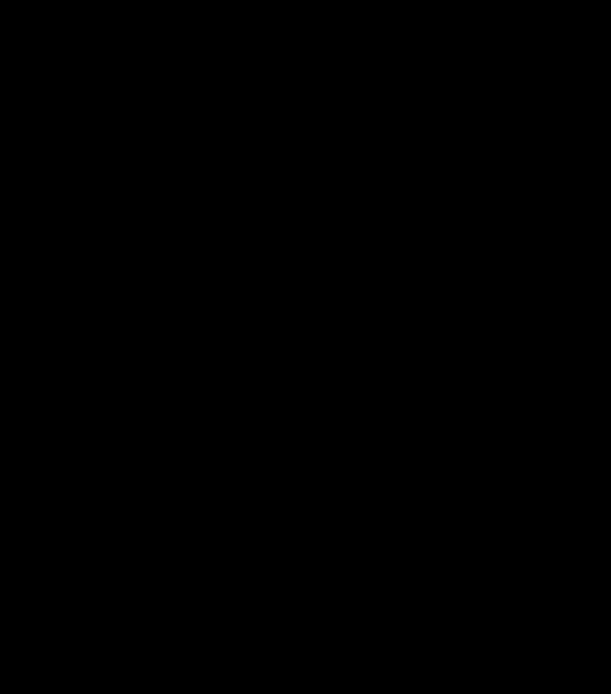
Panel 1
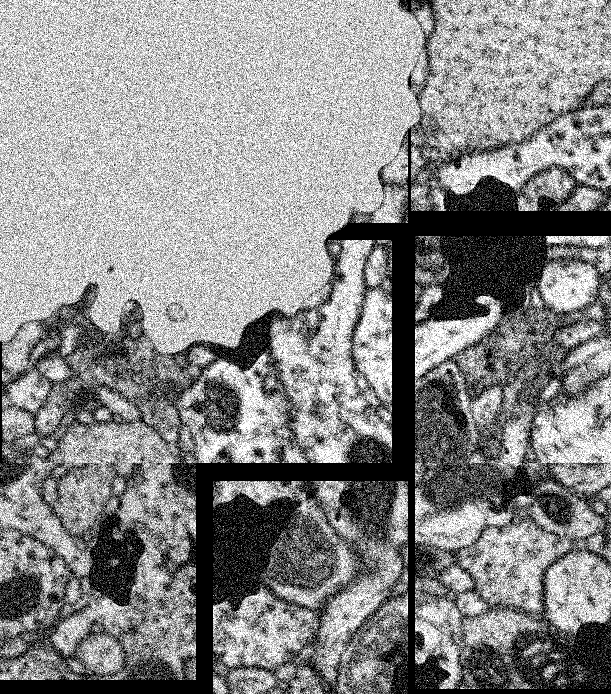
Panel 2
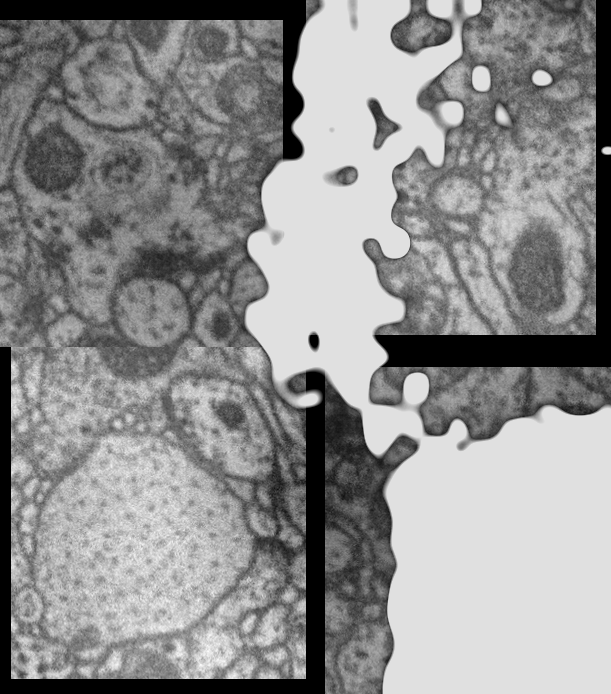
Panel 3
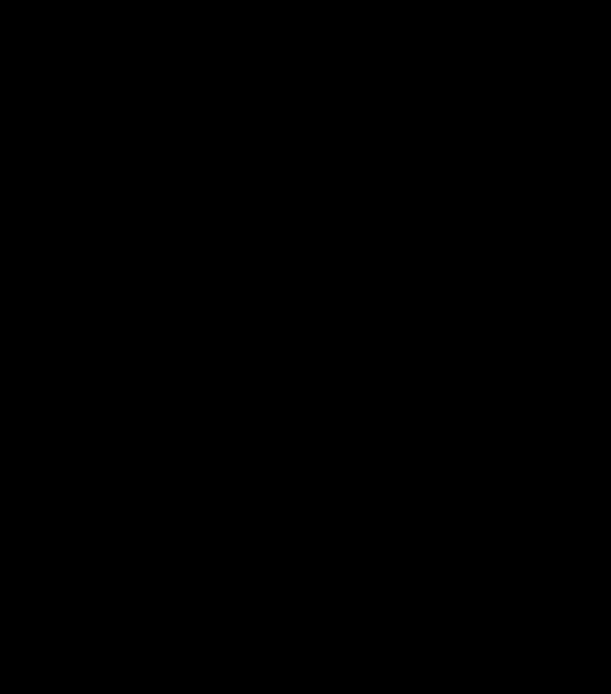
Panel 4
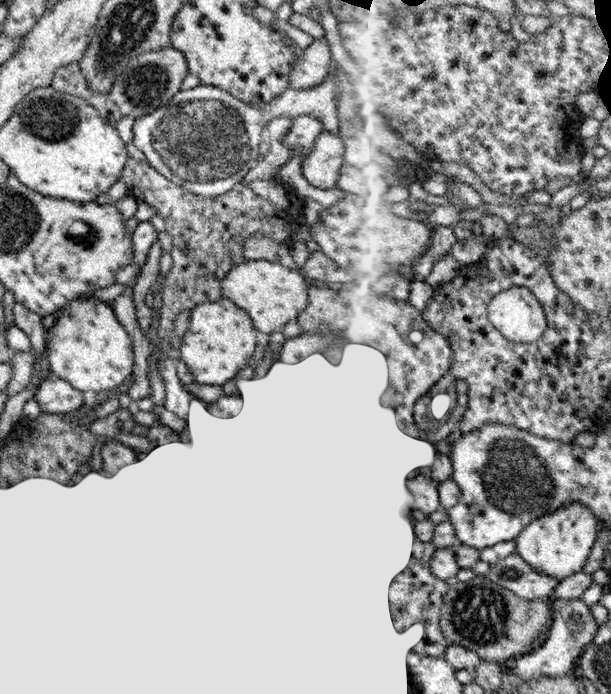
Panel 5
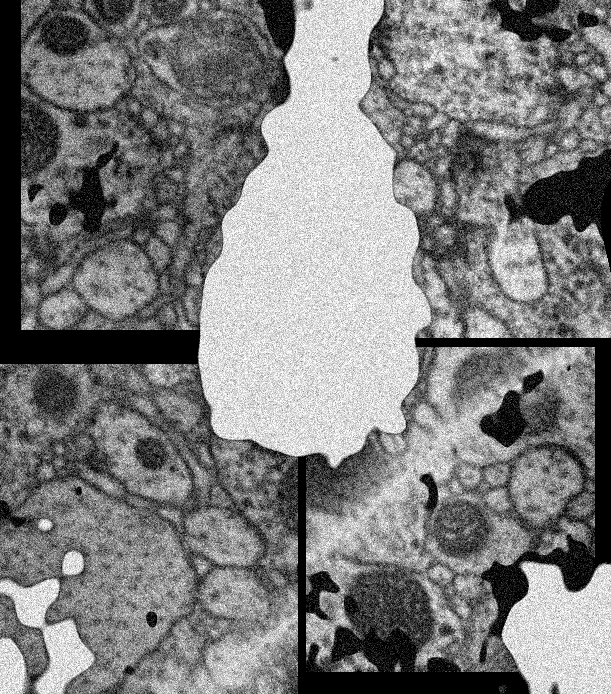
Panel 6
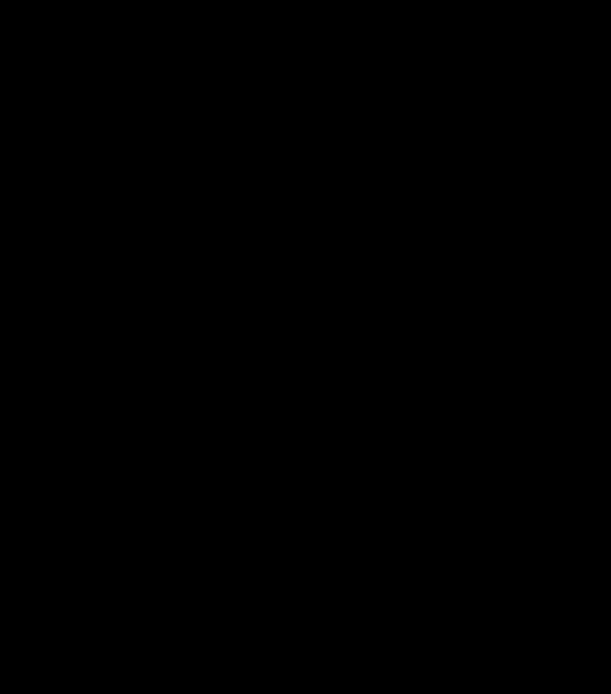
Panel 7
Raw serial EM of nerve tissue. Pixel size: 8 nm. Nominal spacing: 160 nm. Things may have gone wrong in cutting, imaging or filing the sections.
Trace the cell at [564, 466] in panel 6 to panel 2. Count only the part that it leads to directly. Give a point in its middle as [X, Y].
[581, 593]

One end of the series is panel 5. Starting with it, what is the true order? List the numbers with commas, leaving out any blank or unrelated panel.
5, 6, 3, 2

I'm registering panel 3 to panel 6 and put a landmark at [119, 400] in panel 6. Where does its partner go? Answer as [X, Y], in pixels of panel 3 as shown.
[197, 359]

